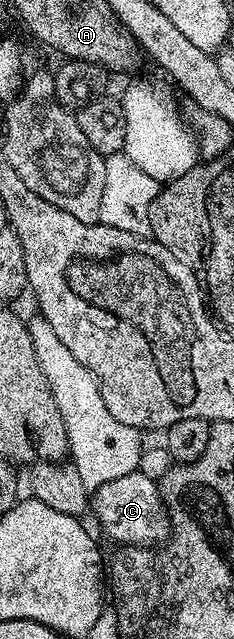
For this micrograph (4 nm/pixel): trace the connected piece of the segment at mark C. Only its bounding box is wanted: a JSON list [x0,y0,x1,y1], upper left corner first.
[90,470,172,546]

